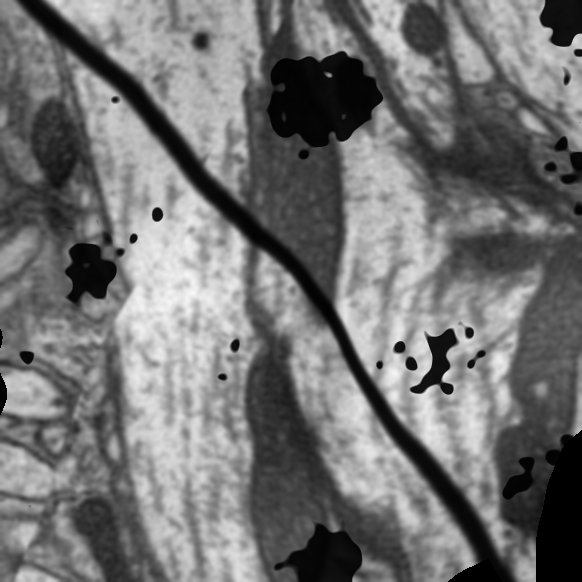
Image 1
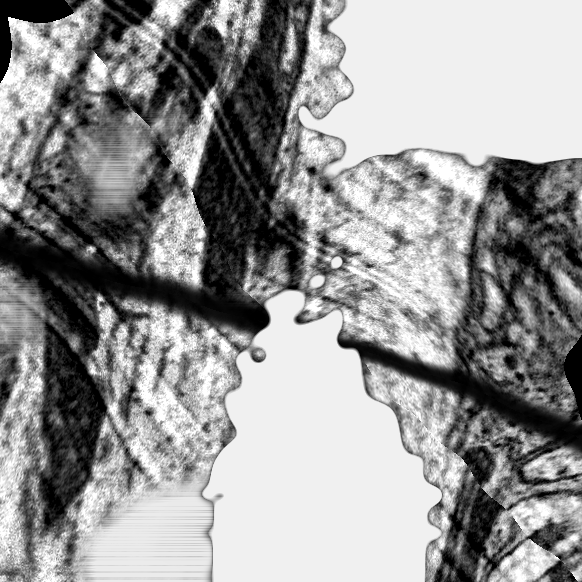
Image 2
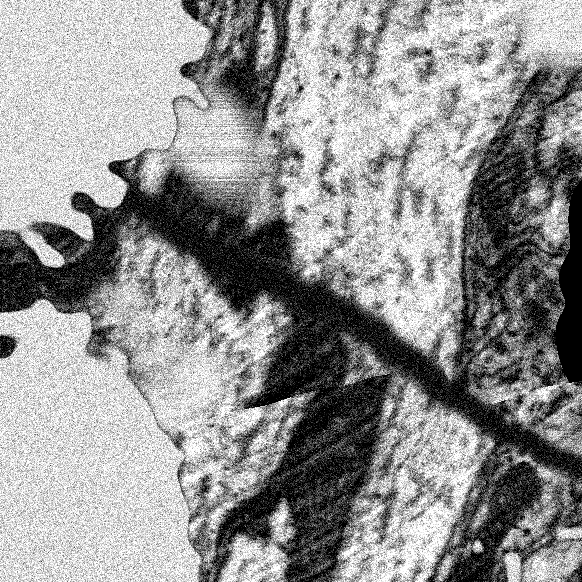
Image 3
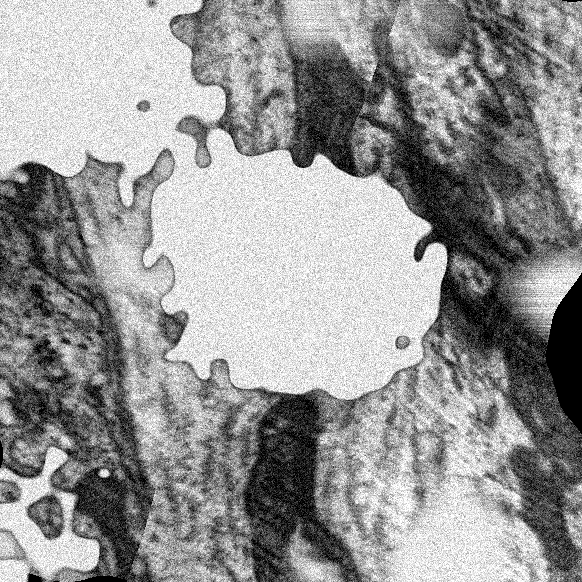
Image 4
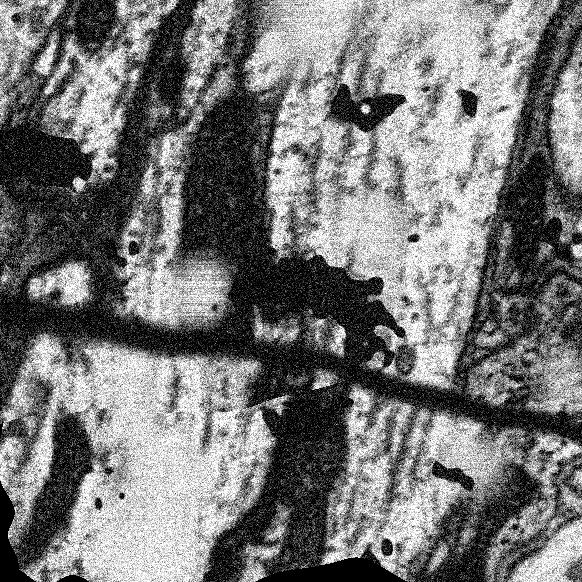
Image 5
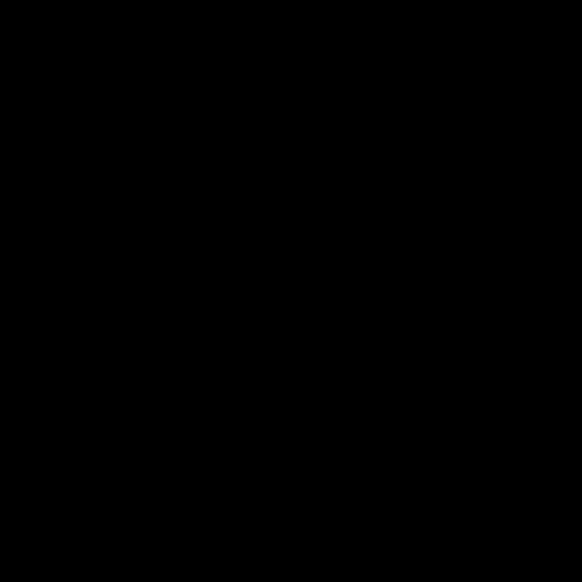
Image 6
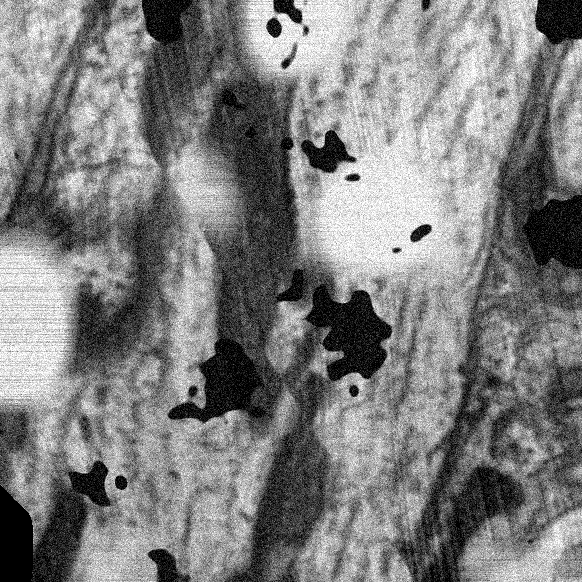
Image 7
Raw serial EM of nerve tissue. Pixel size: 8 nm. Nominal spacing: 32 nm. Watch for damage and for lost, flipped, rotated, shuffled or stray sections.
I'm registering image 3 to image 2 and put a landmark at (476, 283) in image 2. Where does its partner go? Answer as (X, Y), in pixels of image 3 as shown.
(466, 294)

